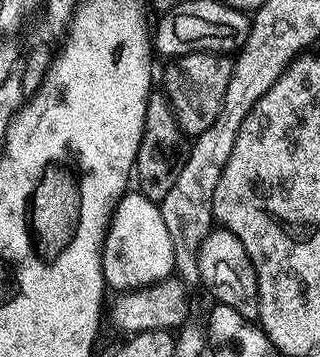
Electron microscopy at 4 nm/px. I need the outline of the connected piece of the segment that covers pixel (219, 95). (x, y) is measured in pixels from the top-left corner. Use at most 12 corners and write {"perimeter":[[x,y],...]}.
{"perimeter":[[198,51],[166,64],[162,90],[183,134],[221,113],[233,63]]}

